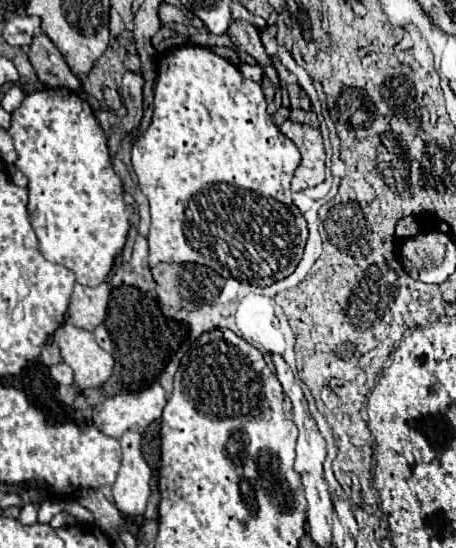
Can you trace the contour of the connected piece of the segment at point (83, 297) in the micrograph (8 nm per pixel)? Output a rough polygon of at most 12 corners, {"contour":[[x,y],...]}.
{"contour":[[77,283],[65,321],[93,331],[105,321],[107,283]]}

